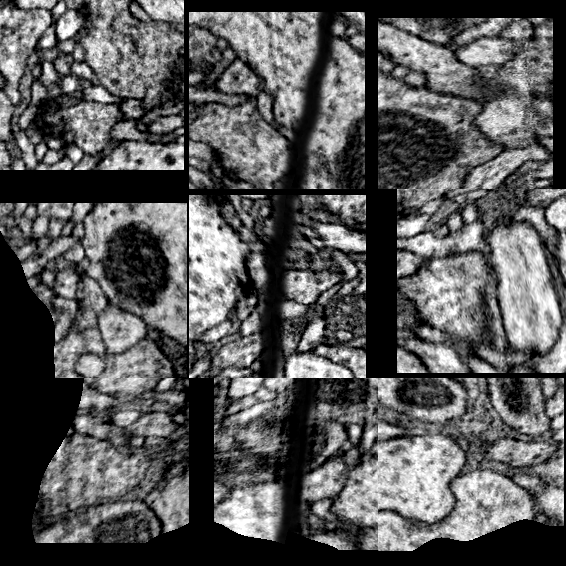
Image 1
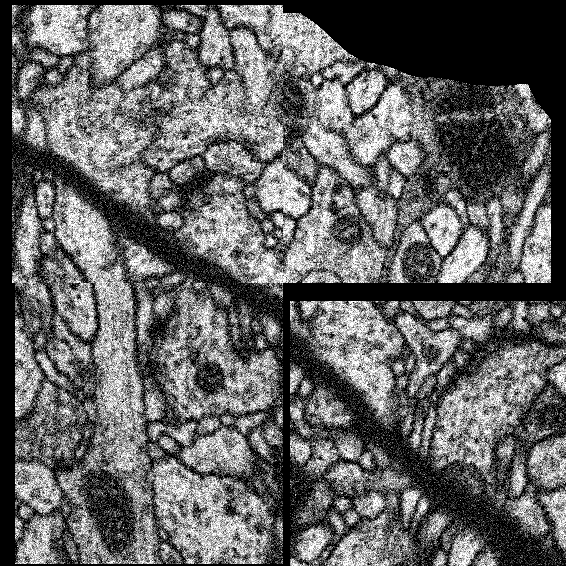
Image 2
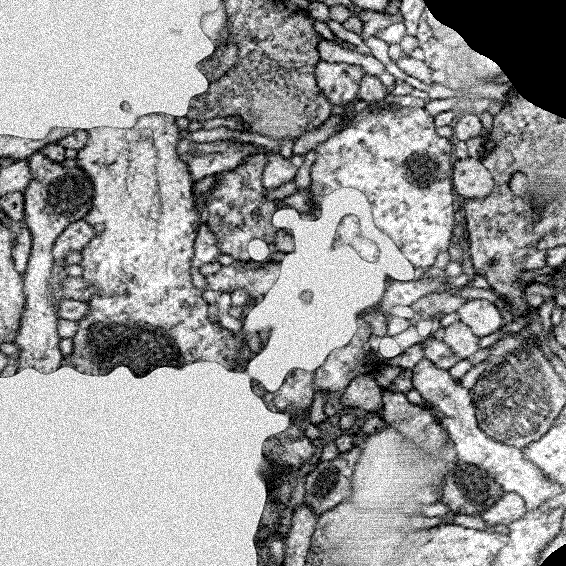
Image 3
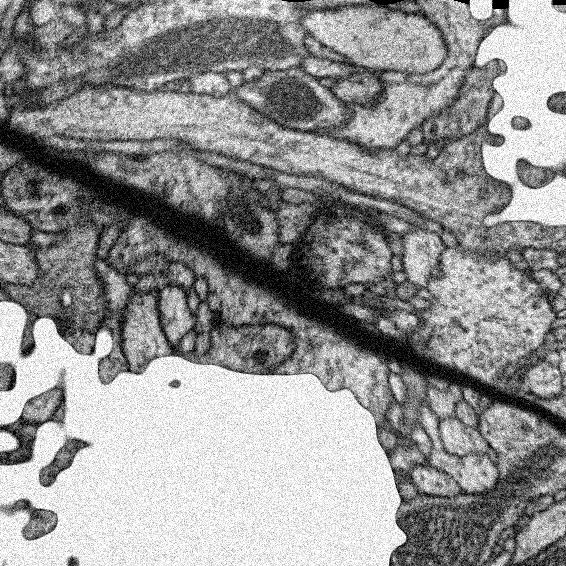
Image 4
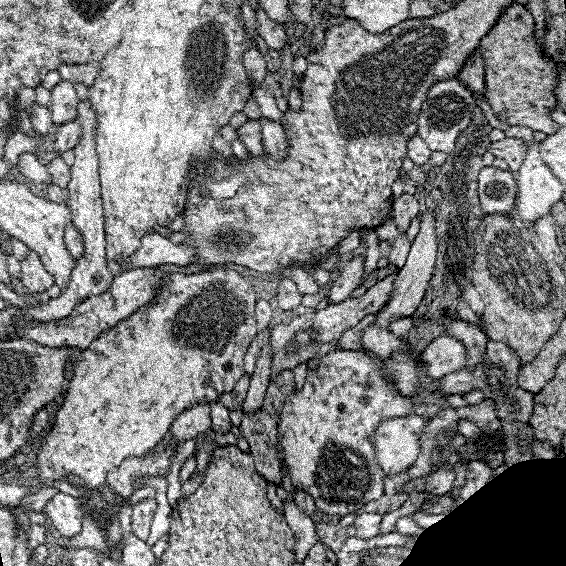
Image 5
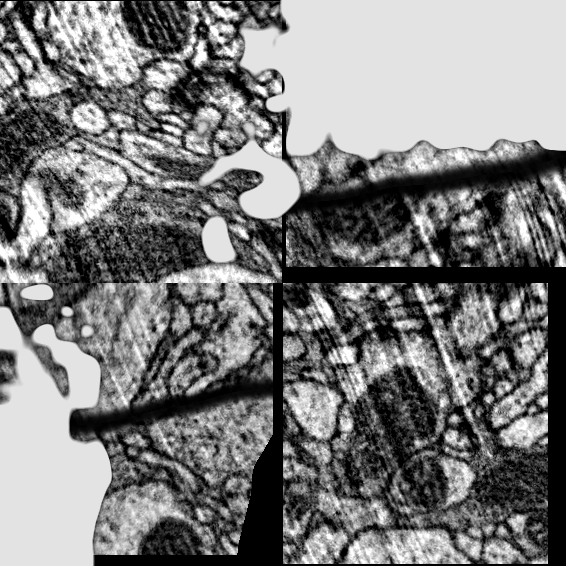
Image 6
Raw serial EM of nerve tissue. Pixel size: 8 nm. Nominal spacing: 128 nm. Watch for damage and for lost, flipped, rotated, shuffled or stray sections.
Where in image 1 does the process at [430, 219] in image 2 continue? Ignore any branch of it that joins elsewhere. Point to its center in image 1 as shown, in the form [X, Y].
[426, 393]

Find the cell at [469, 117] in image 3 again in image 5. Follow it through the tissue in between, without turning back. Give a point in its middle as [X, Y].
[367, 525]

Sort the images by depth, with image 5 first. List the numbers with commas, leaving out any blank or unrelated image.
5, 6, 1, 3, 4, 2

